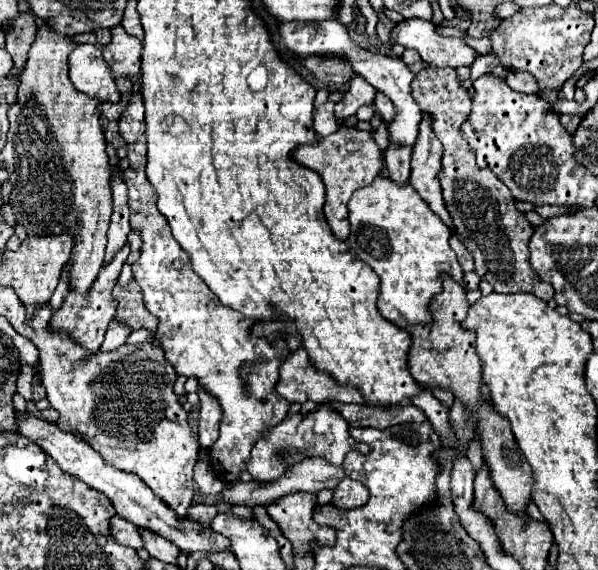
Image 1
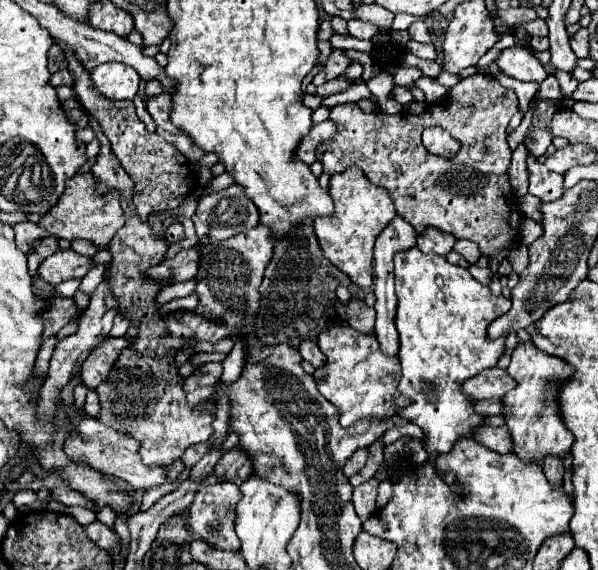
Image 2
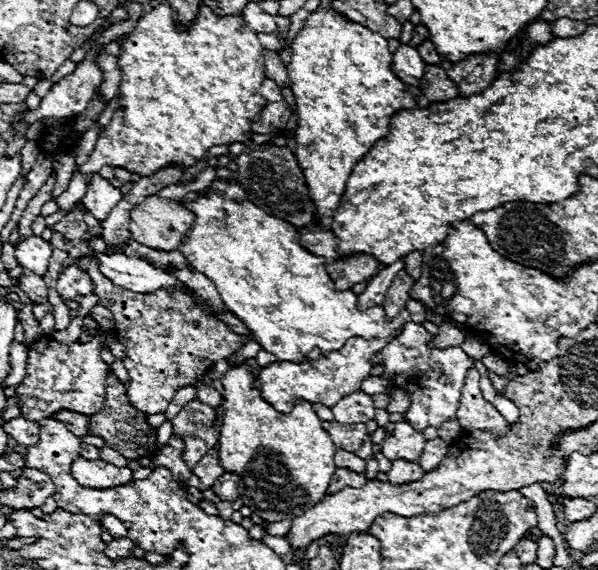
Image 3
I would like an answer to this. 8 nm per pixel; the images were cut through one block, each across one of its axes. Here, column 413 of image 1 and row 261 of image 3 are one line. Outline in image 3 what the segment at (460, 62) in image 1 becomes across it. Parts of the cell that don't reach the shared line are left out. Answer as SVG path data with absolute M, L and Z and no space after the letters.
M30 236L26 240L22 240L18 246L16 246L16 258L18 258L18 264L44 276L44 272L48 270L48 260L52 256L52 248L50 248L50 242L46 242L44 238L40 236Z

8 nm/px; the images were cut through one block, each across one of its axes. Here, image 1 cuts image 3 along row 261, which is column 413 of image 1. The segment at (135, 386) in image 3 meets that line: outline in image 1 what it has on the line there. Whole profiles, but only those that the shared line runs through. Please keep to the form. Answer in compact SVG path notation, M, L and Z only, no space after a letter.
M422 68L412 80L412 96L420 104L422 112L434 118L432 130L444 144L440 184L446 208L454 220L456 236L474 256L476 274L494 286L494 292L516 294L528 292L542 300L554 296L554 288L542 282L530 268L528 240L532 236L532 224L516 210L510 190L488 170L476 166L474 154L460 134L460 124L470 114L470 98L460 84L454 68Z

